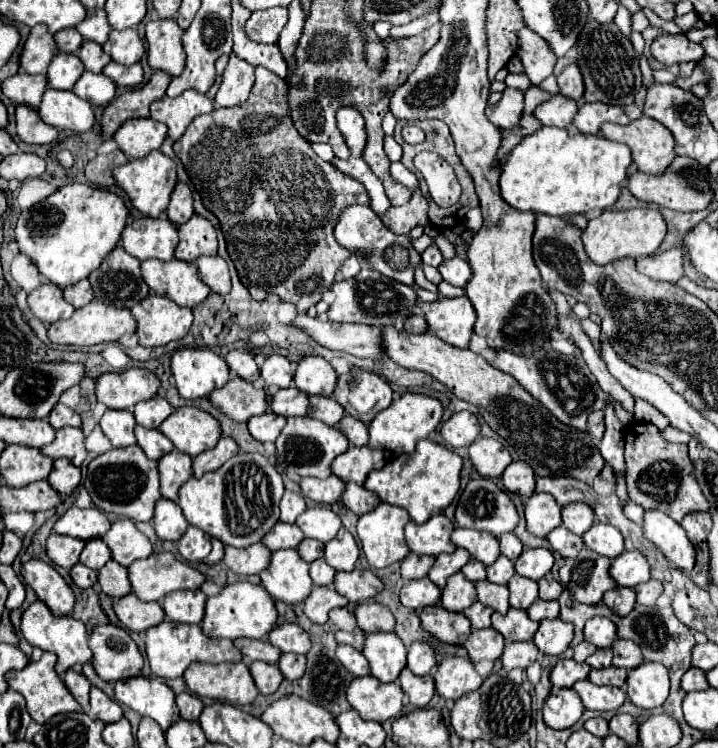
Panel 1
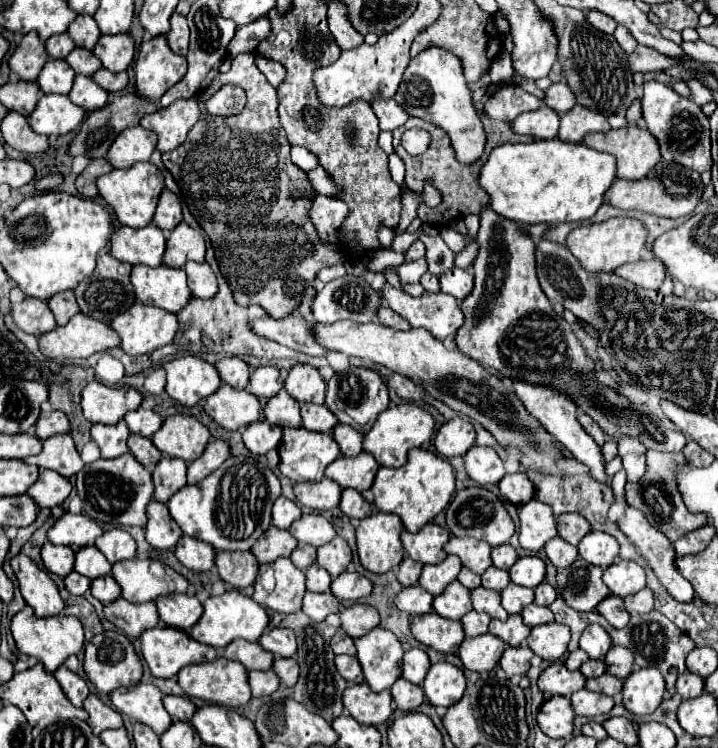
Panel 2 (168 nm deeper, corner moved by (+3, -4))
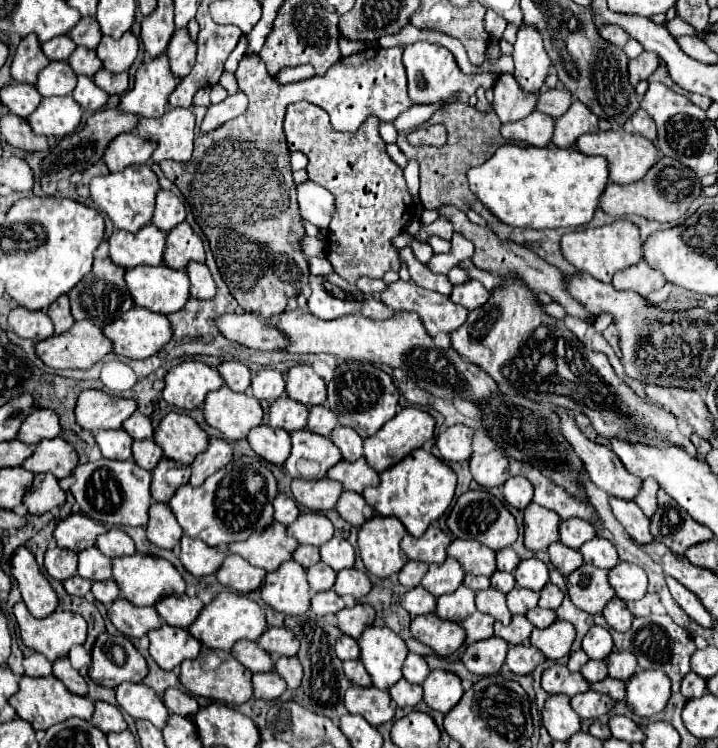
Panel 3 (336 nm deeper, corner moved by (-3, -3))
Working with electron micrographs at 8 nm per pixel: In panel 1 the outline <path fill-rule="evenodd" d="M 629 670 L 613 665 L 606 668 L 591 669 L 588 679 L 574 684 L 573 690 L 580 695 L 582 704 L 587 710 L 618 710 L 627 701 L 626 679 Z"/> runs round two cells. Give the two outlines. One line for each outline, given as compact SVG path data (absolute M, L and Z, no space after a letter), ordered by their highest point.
M610 665L606 668L591 669L587 680L590 680L593 684L626 688L625 682L628 679L628 674L627 668Z
M580 680L574 684L573 690L580 695L582 704L587 710L618 710L627 701L626 688L593 684L590 680Z

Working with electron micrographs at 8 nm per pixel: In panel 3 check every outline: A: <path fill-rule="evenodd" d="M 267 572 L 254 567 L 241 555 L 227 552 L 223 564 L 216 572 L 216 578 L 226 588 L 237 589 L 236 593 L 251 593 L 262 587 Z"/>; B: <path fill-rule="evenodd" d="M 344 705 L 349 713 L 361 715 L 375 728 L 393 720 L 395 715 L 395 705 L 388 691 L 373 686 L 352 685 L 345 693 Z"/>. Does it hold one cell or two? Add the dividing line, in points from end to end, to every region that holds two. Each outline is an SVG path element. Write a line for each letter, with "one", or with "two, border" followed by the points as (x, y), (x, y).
A: one
B: one

